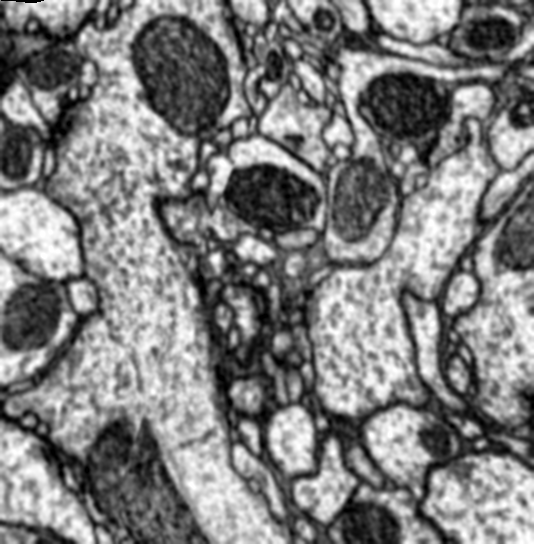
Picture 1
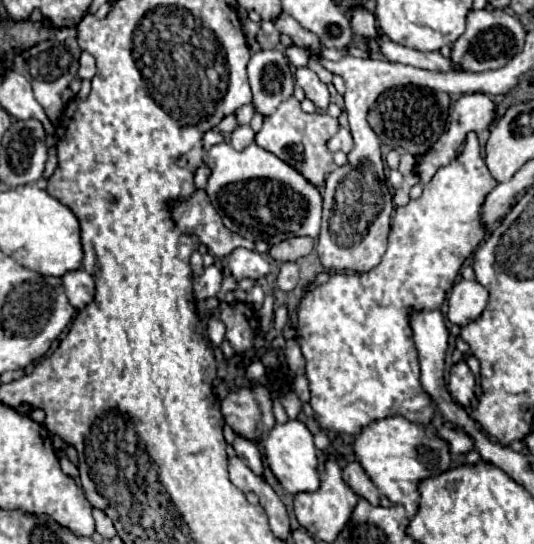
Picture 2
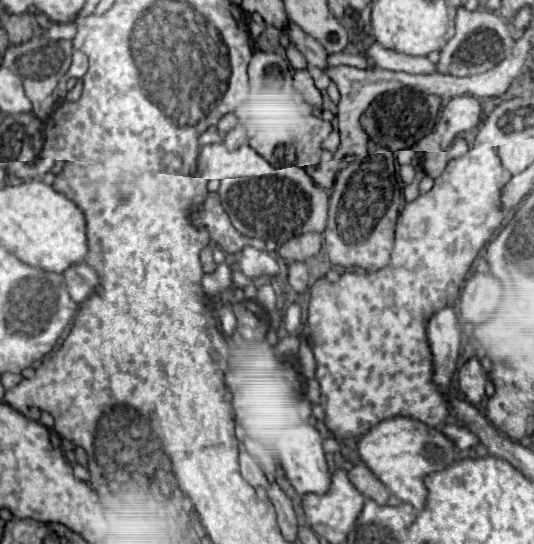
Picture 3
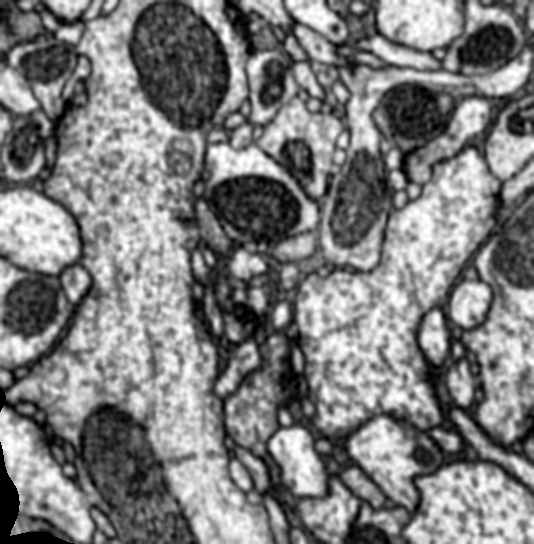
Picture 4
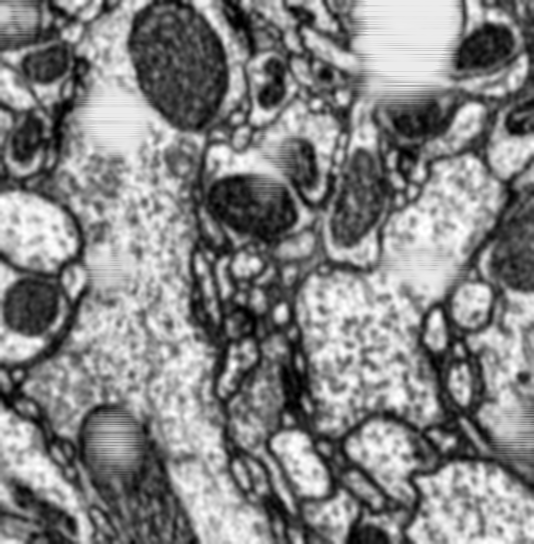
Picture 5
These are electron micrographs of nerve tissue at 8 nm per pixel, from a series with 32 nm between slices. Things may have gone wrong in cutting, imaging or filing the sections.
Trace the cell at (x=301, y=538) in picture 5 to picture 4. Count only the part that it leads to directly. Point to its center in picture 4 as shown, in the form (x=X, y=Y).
(x=300, y=540)

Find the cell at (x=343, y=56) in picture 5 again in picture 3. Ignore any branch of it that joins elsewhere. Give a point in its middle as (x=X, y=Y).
(x=316, y=55)

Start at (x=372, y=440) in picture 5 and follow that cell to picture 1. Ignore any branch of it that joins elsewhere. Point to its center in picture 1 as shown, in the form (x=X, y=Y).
(x=404, y=440)

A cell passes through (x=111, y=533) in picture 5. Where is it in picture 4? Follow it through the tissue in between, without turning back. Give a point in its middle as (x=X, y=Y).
(x=103, y=523)

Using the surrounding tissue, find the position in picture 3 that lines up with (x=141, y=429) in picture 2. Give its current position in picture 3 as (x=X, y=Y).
(x=152, y=423)

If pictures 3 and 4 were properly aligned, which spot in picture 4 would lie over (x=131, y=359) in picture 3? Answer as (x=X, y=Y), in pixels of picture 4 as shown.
(x=124, y=365)

